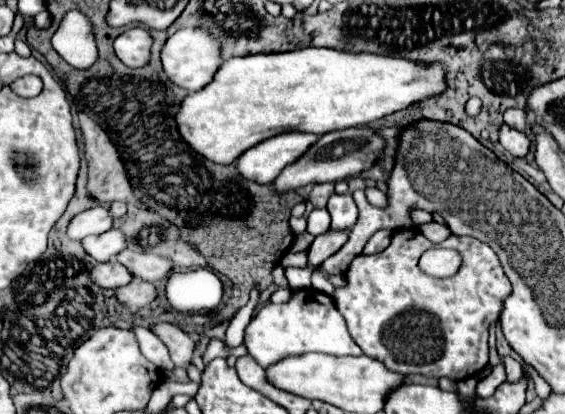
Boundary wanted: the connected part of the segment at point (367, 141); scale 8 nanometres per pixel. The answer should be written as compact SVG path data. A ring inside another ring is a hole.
M346 128L346 130L334 130L328 134L318 136L318 140L306 150L306 154L294 164L288 164L280 176L272 182L272 188L276 192L288 192L288 190L298 190L308 184L324 184L324 182L338 182L346 180L350 176L360 174L368 166L372 166L374 160L382 154L384 140L366 128Z

